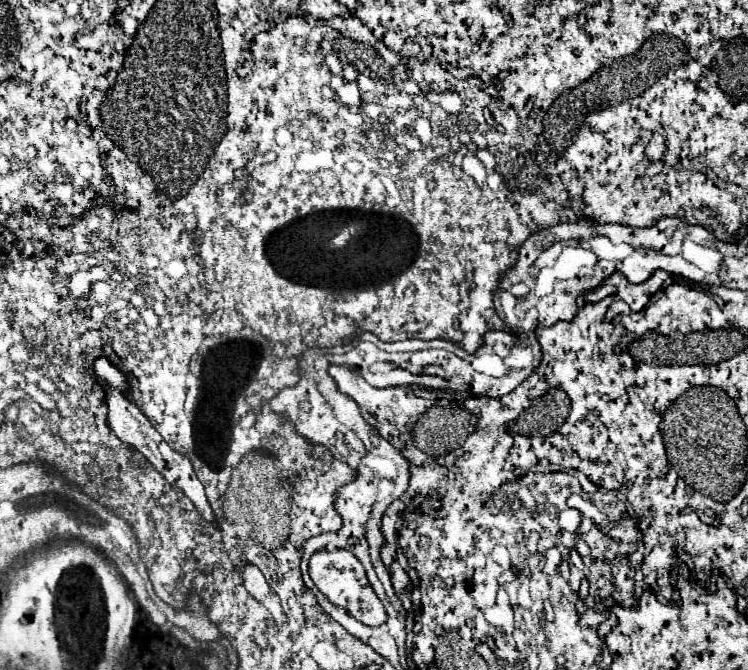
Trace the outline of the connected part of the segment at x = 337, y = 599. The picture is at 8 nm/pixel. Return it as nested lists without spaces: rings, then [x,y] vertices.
[[[347,549],[315,553],[309,561],[309,575],[315,581],[315,585],[321,589],[321,593],[329,597],[331,603],[345,607],[357,621],[365,625],[383,625],[387,621],[385,605],[379,601],[373,587],[369,585],[369,579],[361,561]]]

